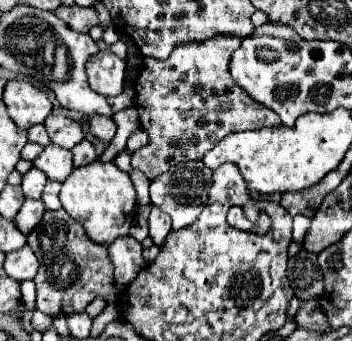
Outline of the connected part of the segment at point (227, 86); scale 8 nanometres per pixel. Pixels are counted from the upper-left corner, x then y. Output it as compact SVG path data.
M215 35L205 41L179 43L167 59L143 59L133 89L139 121L149 133L149 143L131 155L133 169L143 171L153 181L181 161L203 159L213 145L233 131L281 125L275 111L253 101L241 87L231 83L229 55L239 45L239 37Z

